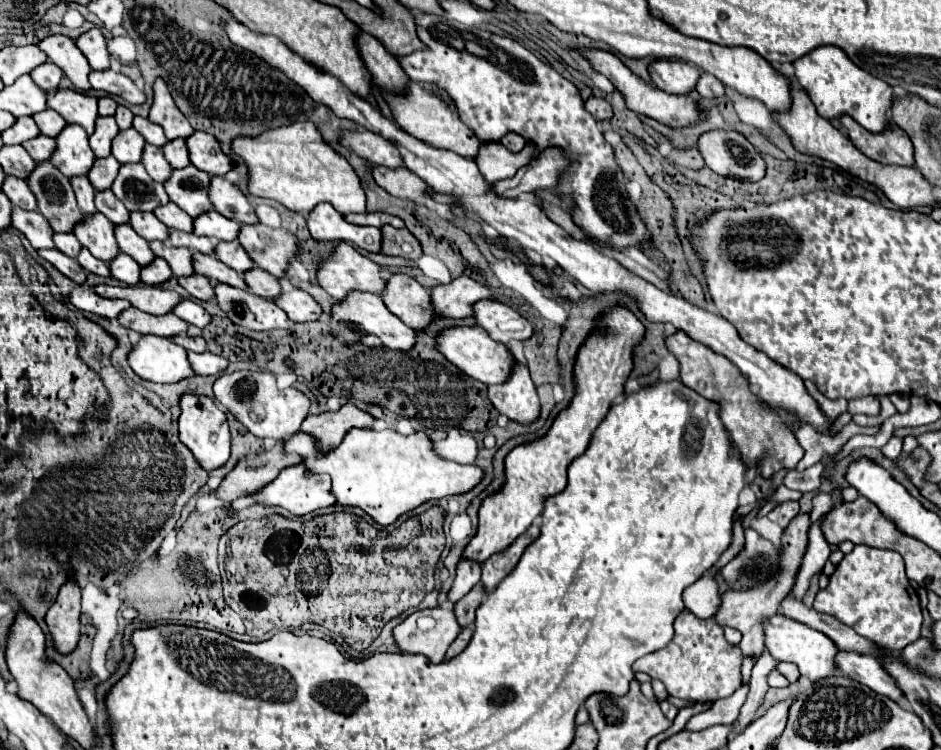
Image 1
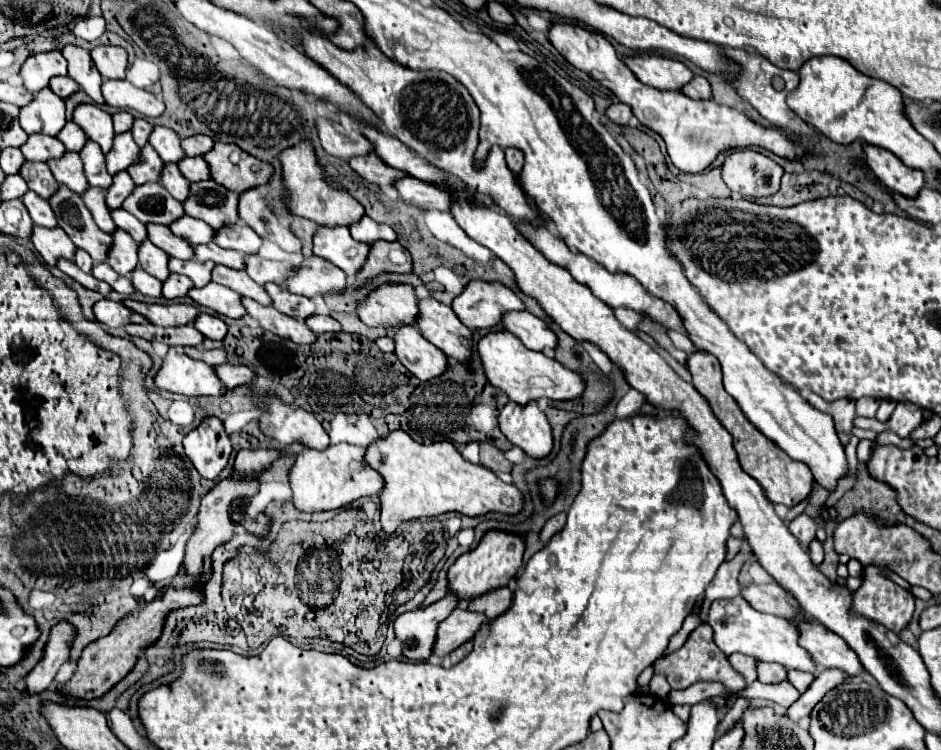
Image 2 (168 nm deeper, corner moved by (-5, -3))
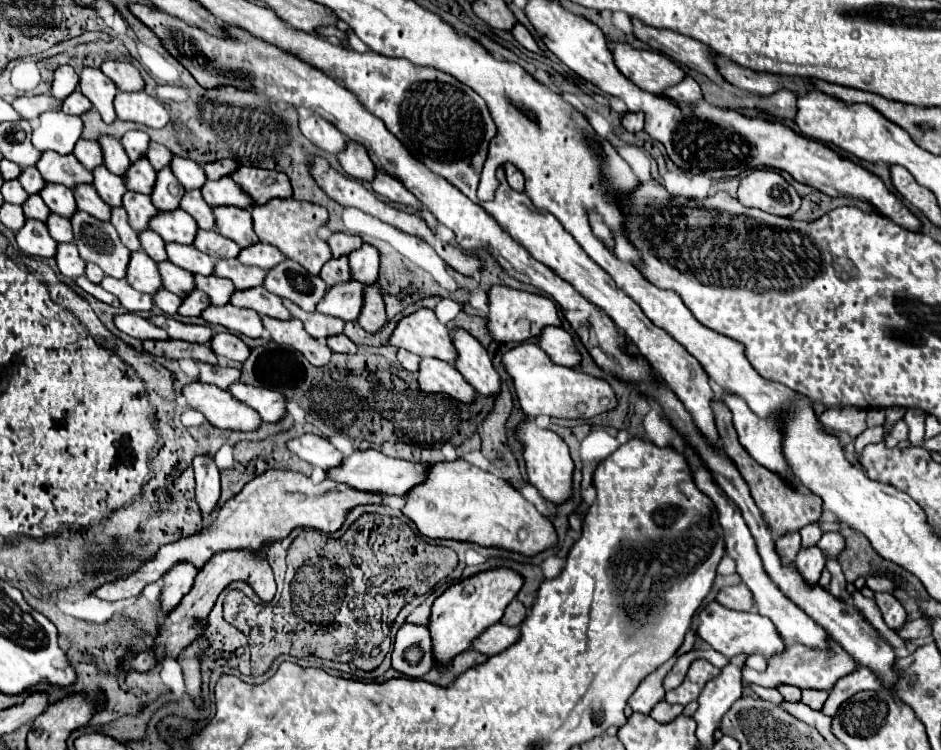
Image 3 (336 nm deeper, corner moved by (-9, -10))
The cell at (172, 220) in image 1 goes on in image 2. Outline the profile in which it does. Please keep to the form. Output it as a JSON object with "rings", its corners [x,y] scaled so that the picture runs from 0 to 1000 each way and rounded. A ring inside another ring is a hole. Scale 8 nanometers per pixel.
{"rings":[[[202,287],[189,289],[187,295],[181,297],[181,308],[193,319],[198,319],[200,324],[223,324],[227,308],[223,305],[223,300],[219,300],[217,295],[210,295]]]}

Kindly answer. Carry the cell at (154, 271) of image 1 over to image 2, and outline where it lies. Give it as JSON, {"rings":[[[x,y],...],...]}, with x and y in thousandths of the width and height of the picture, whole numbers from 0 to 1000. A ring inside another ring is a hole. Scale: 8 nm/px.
{"rings":[[[181,364],[179,372],[172,377],[172,393],[176,399],[187,399],[187,396],[196,396],[200,391],[200,385],[206,383],[204,375],[196,367],[189,364]]]}

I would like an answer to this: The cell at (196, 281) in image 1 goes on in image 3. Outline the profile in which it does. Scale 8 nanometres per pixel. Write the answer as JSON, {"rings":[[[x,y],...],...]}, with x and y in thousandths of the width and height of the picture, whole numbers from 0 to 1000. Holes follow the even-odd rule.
{"rings":[[[240,405],[240,411],[219,411],[219,416],[215,416],[215,424],[221,432],[234,432],[238,437],[242,437],[249,445],[259,445],[264,451],[276,451],[281,443],[278,435],[278,424],[272,416],[266,413],[253,413],[247,405]]]}

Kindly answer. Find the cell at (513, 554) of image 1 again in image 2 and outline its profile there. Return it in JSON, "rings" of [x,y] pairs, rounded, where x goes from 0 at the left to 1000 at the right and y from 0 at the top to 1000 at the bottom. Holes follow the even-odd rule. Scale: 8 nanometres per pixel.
{"rings":[[[597,681],[597,684],[584,689],[584,692],[580,695],[580,700],[576,703],[576,708],[574,708],[574,719],[580,719],[580,724],[582,724],[582,719],[597,703],[597,697],[599,697],[599,687],[601,687],[601,684]]]}

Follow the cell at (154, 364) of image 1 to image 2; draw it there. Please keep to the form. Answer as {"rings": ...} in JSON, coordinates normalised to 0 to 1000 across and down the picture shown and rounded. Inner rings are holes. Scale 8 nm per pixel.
{"rings":[[[179,465],[172,489],[164,503],[164,513],[193,527],[236,527],[240,521],[225,487],[202,479],[198,471],[189,471],[187,465]]]}

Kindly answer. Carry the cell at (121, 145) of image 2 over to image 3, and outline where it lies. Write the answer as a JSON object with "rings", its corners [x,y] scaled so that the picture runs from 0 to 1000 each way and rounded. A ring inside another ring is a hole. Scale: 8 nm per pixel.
{"rings":[[[147,213],[147,219],[138,221],[138,229],[134,232],[134,251],[149,259],[162,259],[162,251],[166,245],[166,227],[157,213]]]}

